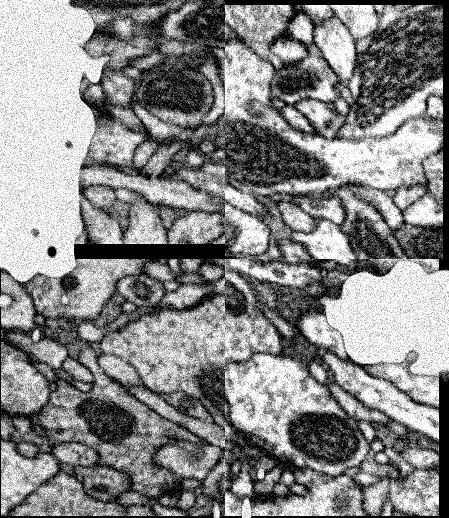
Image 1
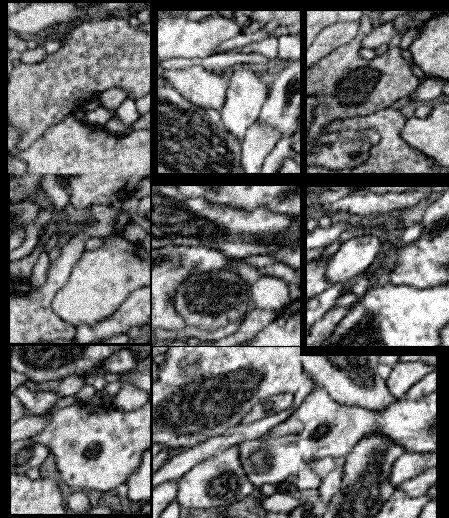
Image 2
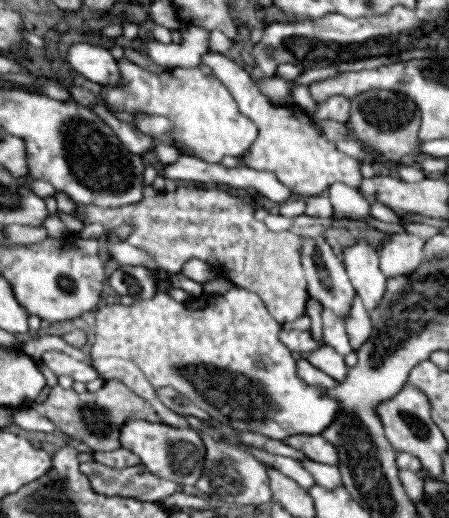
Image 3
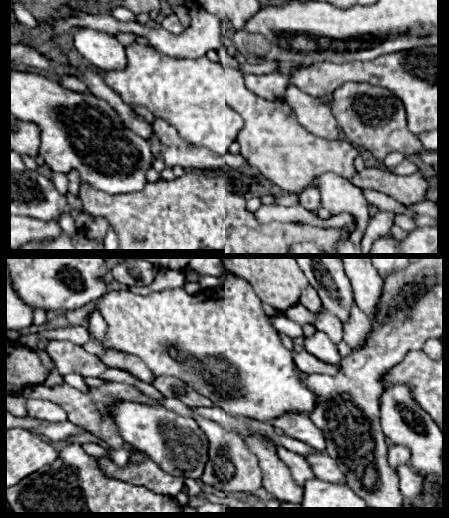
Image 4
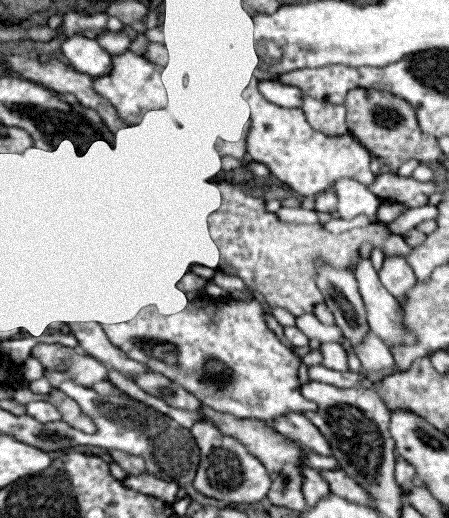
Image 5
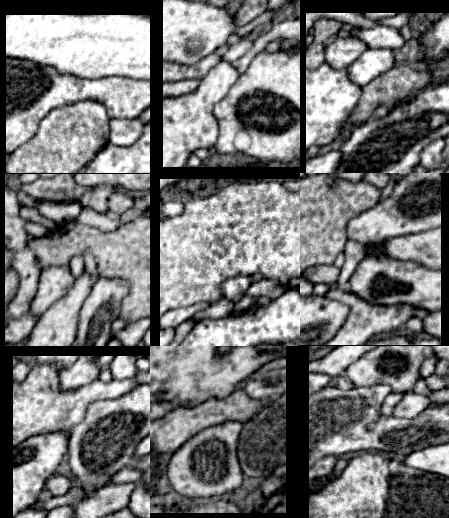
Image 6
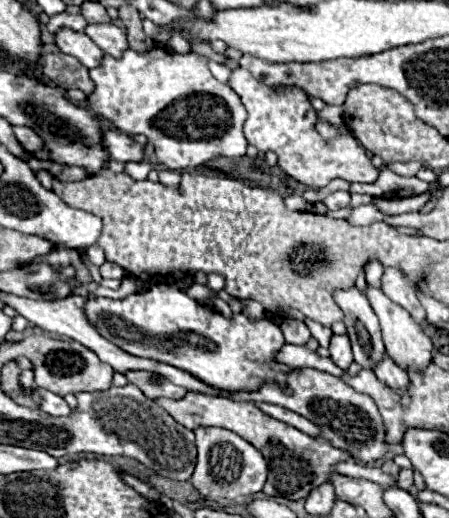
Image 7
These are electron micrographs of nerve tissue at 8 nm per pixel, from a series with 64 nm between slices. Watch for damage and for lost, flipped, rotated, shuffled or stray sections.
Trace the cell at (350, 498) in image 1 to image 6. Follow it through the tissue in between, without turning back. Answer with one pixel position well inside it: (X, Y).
(380, 281)

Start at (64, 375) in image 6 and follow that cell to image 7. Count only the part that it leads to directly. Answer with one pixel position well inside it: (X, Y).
(394, 377)

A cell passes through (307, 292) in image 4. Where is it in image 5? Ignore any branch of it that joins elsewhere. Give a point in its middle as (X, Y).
(322, 312)

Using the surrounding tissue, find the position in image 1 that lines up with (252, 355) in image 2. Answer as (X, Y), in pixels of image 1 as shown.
(199, 351)

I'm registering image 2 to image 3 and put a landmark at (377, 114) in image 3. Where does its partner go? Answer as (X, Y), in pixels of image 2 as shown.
(223, 299)

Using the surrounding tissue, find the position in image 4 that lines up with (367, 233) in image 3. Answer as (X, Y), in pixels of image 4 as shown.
(354, 227)

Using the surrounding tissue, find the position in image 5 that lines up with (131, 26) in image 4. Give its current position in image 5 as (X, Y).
(120, 36)

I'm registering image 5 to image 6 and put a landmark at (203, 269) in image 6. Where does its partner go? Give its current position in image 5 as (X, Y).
(255, 264)

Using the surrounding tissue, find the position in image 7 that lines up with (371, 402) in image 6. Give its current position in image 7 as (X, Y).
(86, 402)

